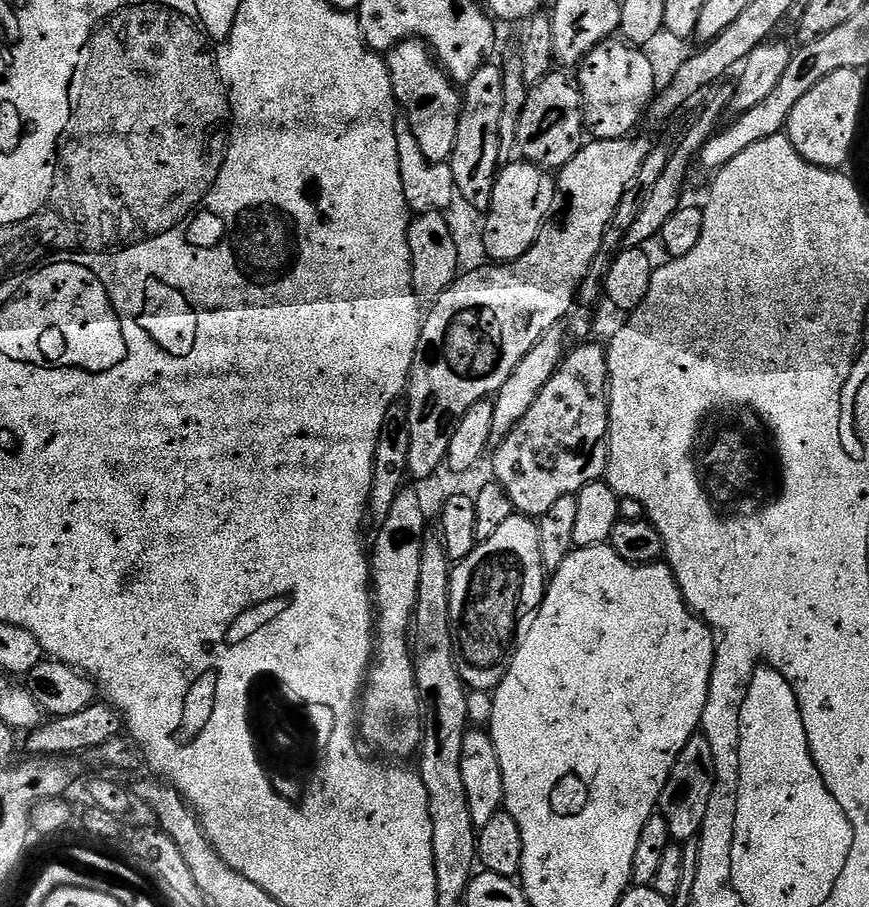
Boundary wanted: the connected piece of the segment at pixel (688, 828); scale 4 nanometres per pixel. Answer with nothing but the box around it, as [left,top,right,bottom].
[659,734,716,842]

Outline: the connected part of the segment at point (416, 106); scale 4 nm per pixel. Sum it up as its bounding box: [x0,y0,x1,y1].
[386,40,461,164]

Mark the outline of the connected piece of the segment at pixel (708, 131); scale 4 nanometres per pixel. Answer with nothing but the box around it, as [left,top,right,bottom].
[624,82,736,248]

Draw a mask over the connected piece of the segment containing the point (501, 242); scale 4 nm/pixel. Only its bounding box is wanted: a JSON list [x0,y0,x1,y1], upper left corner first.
[483,162,558,262]

